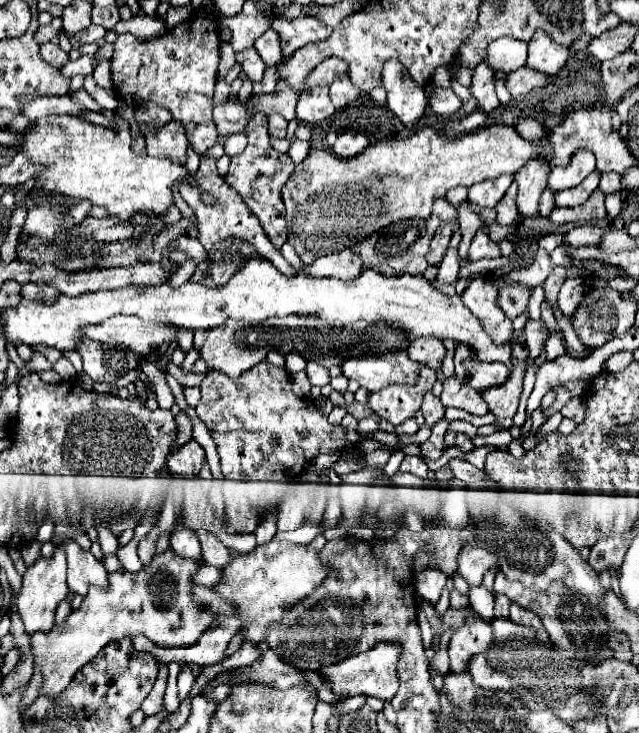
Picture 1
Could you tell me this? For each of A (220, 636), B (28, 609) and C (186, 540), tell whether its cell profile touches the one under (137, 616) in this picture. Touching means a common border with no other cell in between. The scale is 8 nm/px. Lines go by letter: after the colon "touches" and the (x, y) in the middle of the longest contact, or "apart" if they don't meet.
A: touches (176, 646)
B: touches (46, 630)
C: touches (183, 556)

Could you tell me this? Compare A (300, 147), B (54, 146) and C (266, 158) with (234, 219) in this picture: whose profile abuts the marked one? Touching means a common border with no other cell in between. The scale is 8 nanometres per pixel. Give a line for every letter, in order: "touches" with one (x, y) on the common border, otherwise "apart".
A: apart
B: touches (189, 184)
C: touches (251, 212)

